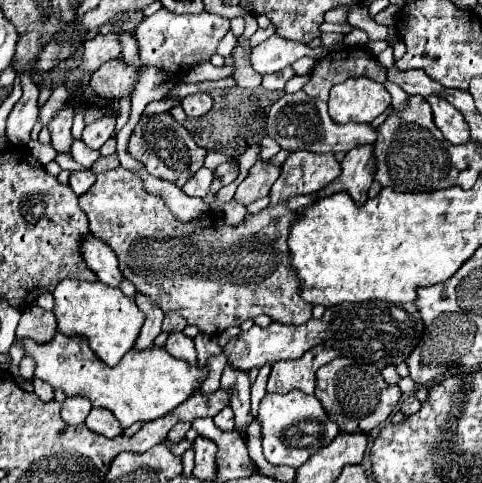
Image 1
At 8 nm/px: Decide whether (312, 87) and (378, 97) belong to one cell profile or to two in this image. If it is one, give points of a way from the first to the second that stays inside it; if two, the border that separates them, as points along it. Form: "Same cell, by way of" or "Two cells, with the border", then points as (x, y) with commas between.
Two cells, with the border (328, 101), (331, 88), (341, 84), (341, 82), (345, 82), (349, 78), (366, 76), (371, 80), (384, 84)

